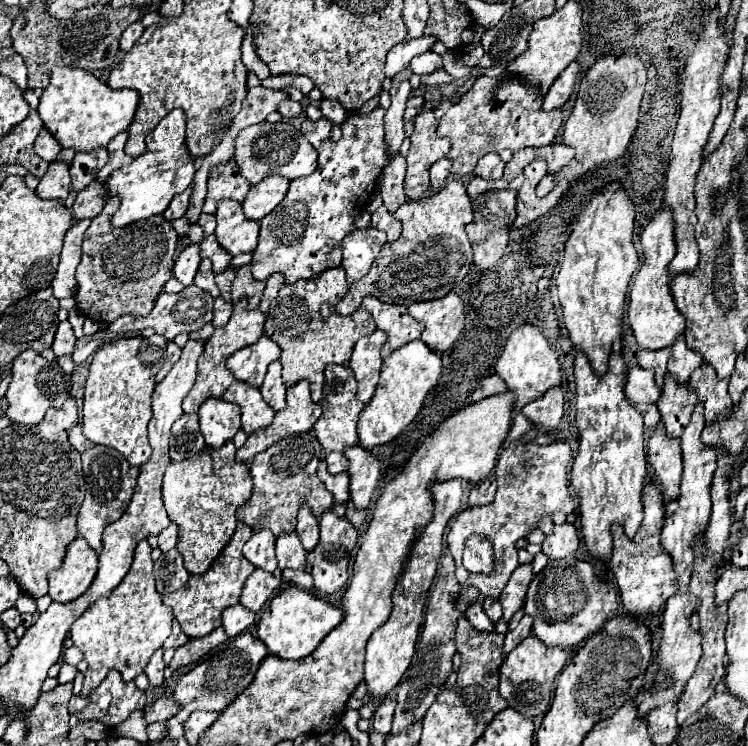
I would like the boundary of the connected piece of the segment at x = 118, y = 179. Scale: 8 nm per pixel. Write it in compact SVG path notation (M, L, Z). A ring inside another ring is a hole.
M172 110L168 116L160 120L160 124L148 134L146 138L146 151L138 158L132 160L130 166L114 170L104 180L104 194L118 196L120 208L116 212L116 226L128 226L136 220L148 220L150 216L162 214L172 198L184 192L194 180L194 162L188 156L184 144L184 130L186 130L186 116L182 110Z

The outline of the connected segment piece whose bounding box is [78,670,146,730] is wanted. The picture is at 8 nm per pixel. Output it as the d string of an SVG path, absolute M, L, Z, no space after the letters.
M110 670L90 694L88 706L78 714L80 724L88 720L98 720L110 730L124 722L134 710L146 706L146 694L136 688L134 682L124 682L118 670Z

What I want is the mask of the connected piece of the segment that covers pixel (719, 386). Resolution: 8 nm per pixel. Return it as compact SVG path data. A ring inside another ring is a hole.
M700 364L692 372L688 384L692 384L698 398L704 402L706 422L710 422L714 416L726 414L732 408L732 398L728 396L728 380L720 380L710 364Z

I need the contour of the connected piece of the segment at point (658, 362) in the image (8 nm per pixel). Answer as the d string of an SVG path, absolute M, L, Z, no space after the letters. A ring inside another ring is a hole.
M662 348L662 350L640 350L638 352L638 364L644 366L644 368L654 370L656 382L662 386L664 374L666 374L668 356L670 356L670 348Z

